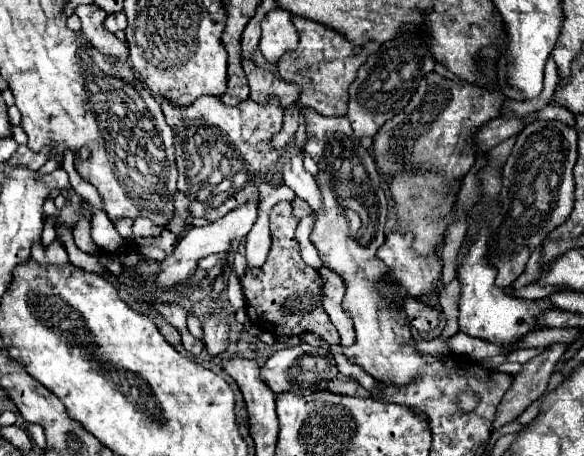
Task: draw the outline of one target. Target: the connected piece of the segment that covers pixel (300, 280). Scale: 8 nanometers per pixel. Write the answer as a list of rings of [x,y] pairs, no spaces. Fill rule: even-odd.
[[[288,201],[274,205],[270,213],[272,247],[268,259],[262,267],[246,267],[244,275],[240,277],[246,299],[246,313],[256,327],[272,335],[302,335],[312,331],[320,335],[328,345],[336,345],[340,343],[340,335],[322,307],[324,281],[316,269],[308,267],[302,261],[298,241],[294,239],[296,225],[298,219],[292,215],[292,205]]]

